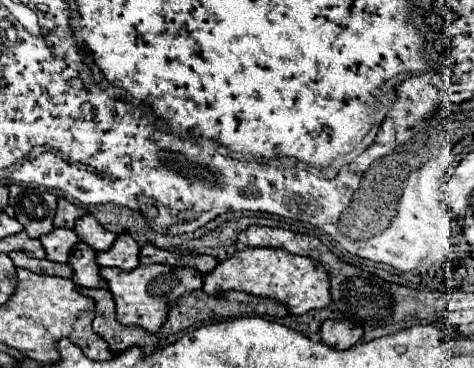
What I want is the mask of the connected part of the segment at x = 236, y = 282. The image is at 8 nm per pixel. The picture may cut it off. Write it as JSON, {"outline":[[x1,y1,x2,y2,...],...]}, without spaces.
{"outline":[[246,248,242,252,236,252,228,260,220,262,208,276,204,276,202,290,206,294,242,290,246,294,272,298,282,302,294,316,306,314,316,308,326,308,332,300,328,274,316,260,304,256,292,256,290,252,274,248]]}

